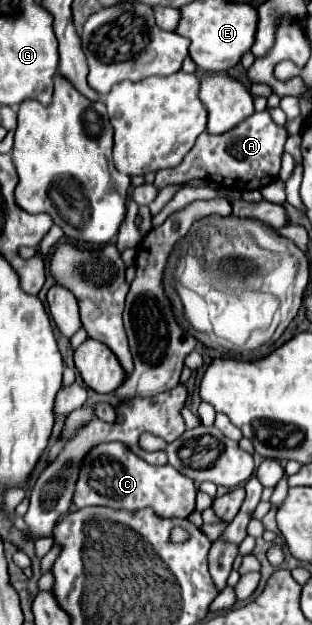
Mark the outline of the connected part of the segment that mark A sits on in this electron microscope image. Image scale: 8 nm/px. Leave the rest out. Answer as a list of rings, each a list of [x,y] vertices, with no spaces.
[[[268,111],[254,113],[246,121],[242,121],[238,127],[224,135],[212,135],[202,133],[188,153],[184,161],[172,169],[160,169],[156,171],[154,185],[158,189],[166,187],[168,183],[184,183],[192,179],[204,179],[204,181],[216,181],[218,185],[232,187],[236,191],[252,191],[262,189],[278,179],[280,173],[280,161],[284,153],[286,143],[286,129],[278,127]]]

